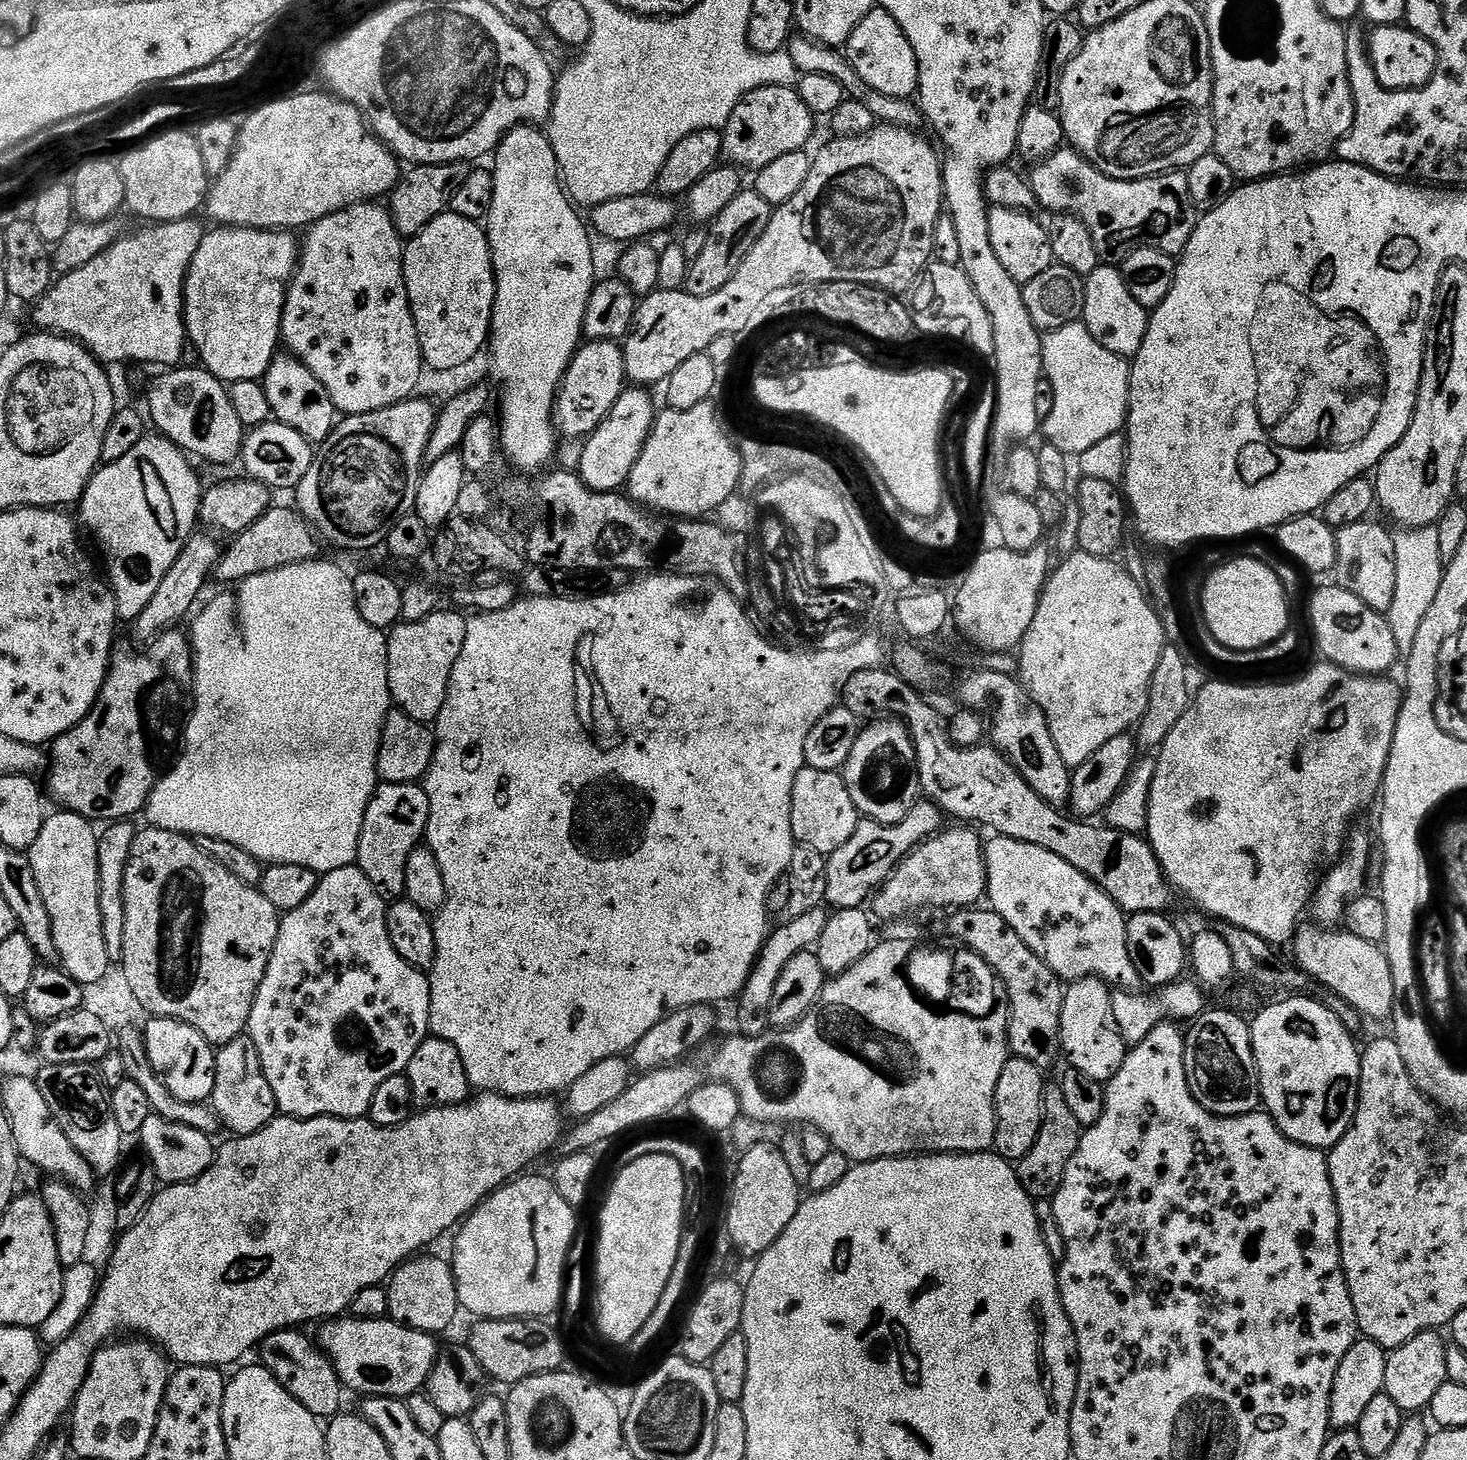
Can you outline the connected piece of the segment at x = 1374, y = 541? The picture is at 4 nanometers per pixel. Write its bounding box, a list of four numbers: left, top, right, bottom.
[1335,519,1396,614]

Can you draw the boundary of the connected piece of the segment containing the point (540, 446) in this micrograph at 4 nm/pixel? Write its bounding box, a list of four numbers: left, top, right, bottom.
[486,127,598,474]

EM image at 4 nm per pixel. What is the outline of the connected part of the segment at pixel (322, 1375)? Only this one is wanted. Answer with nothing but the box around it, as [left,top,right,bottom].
[258,1329,343,1420]

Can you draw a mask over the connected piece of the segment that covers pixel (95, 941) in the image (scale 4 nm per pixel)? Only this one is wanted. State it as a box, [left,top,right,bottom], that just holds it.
[26,810,110,985]

